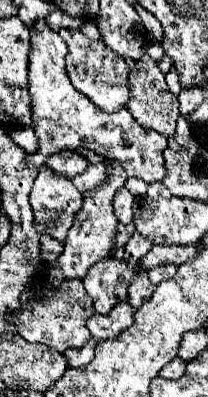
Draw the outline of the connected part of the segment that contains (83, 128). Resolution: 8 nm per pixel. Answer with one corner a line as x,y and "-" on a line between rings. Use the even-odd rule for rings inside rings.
37,24
37,32
33,32
33,48
29,54
29,96
31,96
31,118
33,118
33,130
37,136
39,148
31,154
27,154
25,162
29,166
43,166
45,160
59,150
75,150
85,148
95,154
101,154
109,160
117,160
127,176
135,176
145,180
147,184
155,180
163,180
165,176
165,164
163,164
163,150
167,144
167,138
141,128
131,112
127,108
107,114
101,108
97,108
87,96
77,92
67,76
65,70
65,56
67,56
67,44
61,40
61,36
45,24

